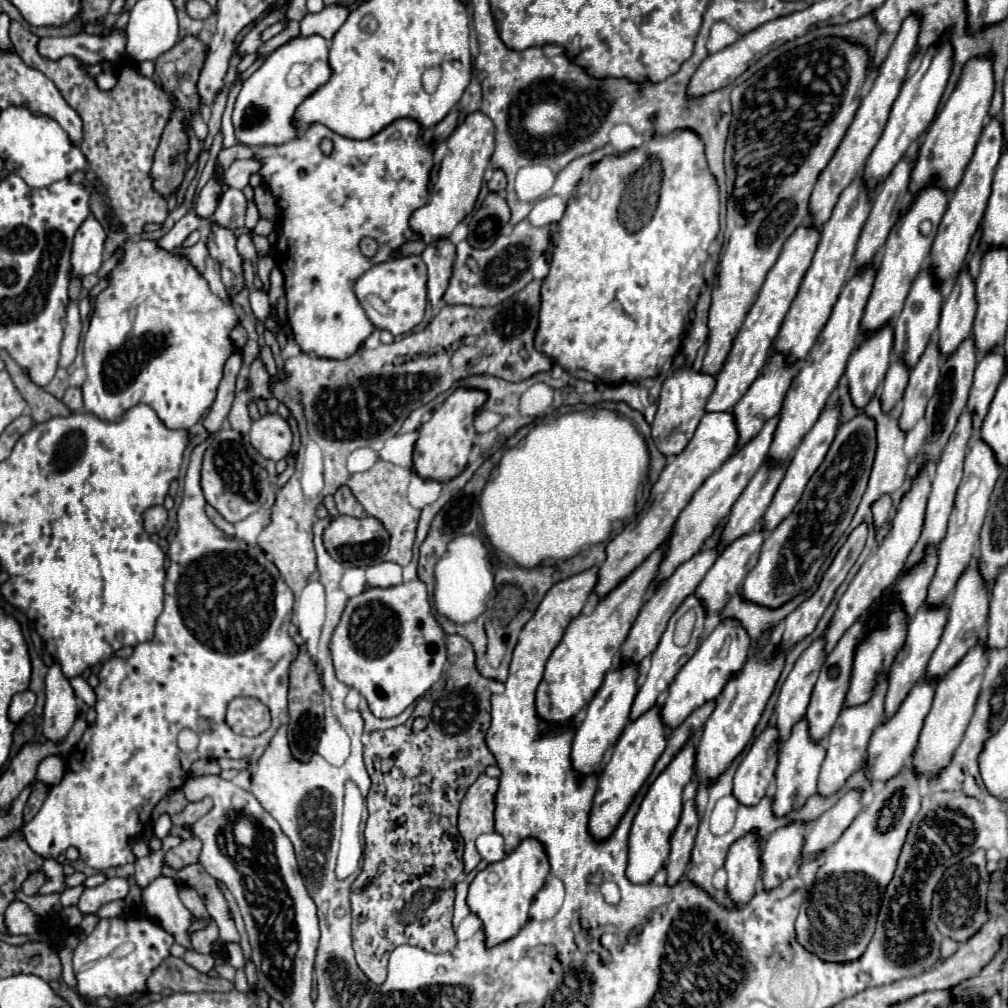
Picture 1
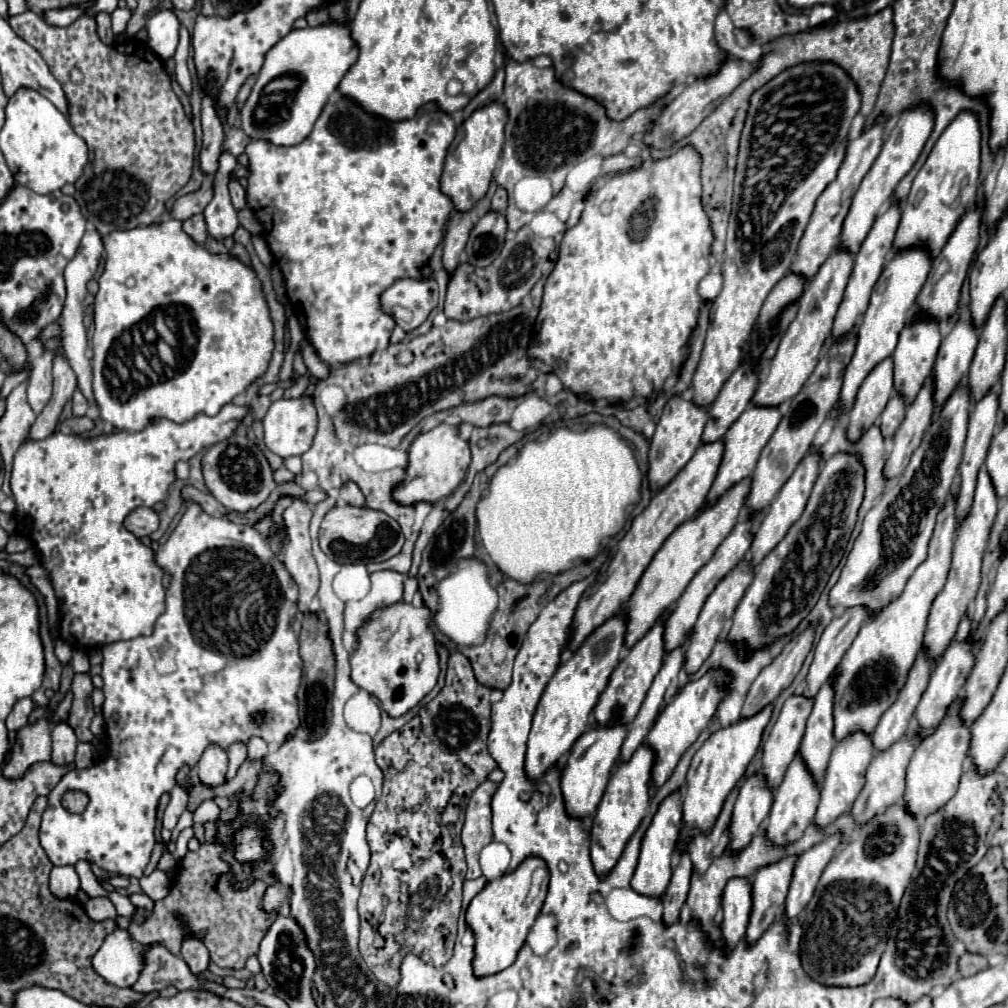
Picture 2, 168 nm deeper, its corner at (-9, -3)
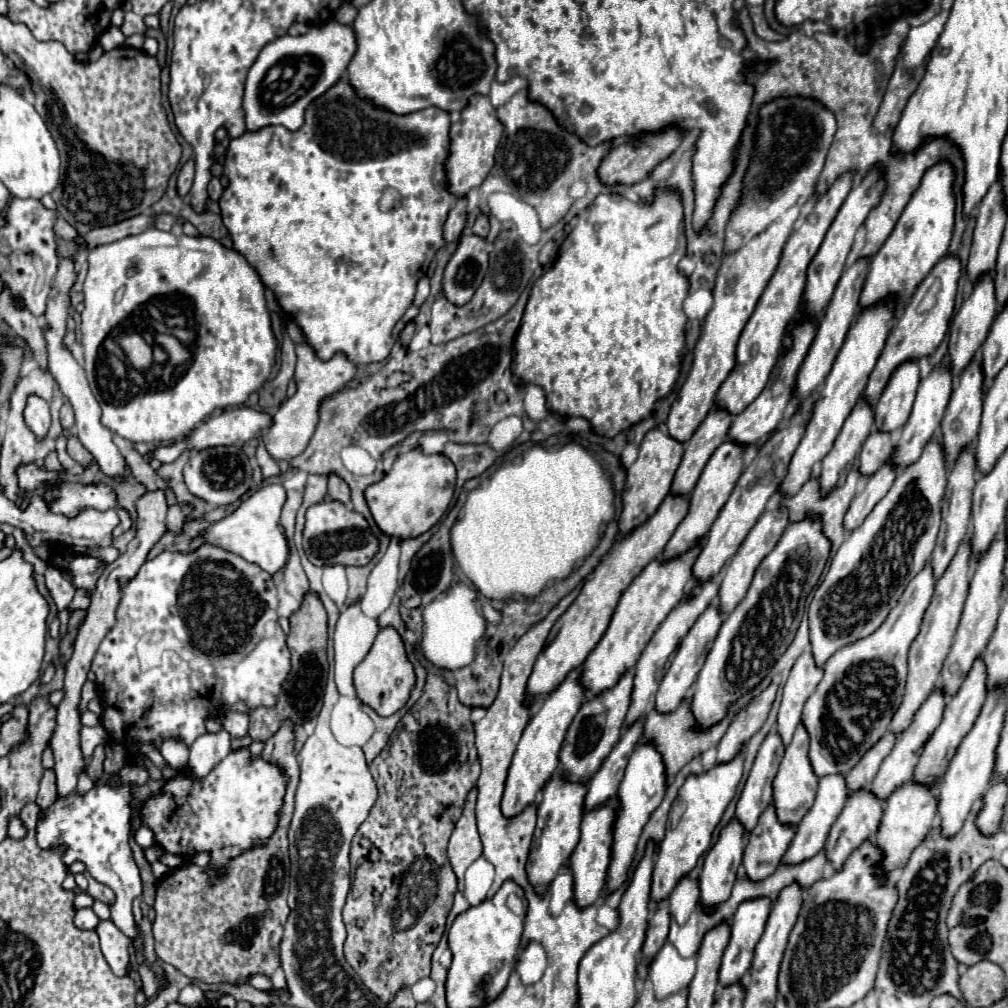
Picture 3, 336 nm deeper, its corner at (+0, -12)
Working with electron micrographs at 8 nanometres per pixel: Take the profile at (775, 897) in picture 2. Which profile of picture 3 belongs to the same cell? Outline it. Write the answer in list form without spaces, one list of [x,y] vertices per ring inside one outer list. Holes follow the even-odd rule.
[[[753,898],[739,904],[737,912],[731,918],[731,940],[725,948],[721,970],[719,970],[719,984],[733,984],[733,980],[741,980],[745,972],[751,968],[753,950],[759,942],[767,916],[771,912],[771,898]]]

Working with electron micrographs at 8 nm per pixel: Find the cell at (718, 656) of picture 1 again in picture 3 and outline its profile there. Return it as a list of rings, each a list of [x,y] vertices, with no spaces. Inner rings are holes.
[[[649,740],[645,744],[639,744],[631,758],[629,764],[625,768],[625,776],[623,782],[619,786],[619,814],[615,820],[615,832],[613,832],[613,852],[611,852],[611,866],[609,866],[609,880],[607,880],[607,892],[609,888],[619,888],[625,878],[627,878],[627,868],[633,862],[633,854],[635,854],[635,846],[637,840],[641,836],[643,826],[647,824],[651,812],[657,808],[657,804],[661,804],[665,792],[667,792],[667,768],[663,762],[661,752],[655,748],[655,744]]]

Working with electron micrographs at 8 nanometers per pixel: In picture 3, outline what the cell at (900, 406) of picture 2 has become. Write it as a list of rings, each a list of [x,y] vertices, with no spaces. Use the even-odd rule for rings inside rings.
[[[873,428],[873,432],[869,434],[869,438],[865,440],[865,444],[859,452],[861,474],[873,474],[891,456],[891,452],[893,452],[891,434]]]

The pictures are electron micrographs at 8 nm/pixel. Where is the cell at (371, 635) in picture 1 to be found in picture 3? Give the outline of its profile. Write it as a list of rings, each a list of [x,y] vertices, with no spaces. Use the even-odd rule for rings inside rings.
[[[391,626],[379,630],[379,634],[373,642],[373,648],[369,650],[369,654],[363,658],[363,662],[353,672],[353,684],[355,684],[355,692],[357,692],[359,700],[365,702],[367,706],[371,706],[379,716],[391,716],[397,710],[401,710],[411,696],[415,680],[417,680],[415,668],[409,660],[405,642],[399,636],[399,632]]]

